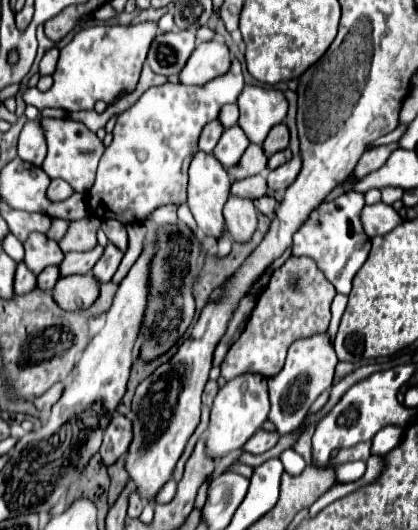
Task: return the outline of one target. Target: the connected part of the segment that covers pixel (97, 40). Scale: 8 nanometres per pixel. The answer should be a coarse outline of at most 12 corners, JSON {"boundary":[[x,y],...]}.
{"boundary":[[156,23],[82,29],[28,105],[66,113],[134,91]]}

